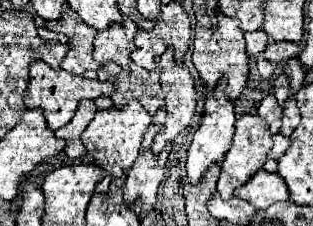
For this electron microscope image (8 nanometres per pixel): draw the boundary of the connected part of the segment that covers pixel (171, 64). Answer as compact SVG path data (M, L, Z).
M172 46L160 58L160 84L166 92L166 122L154 138L154 154L160 154L166 142L172 142L192 120L196 110L196 88L190 70L172 58Z

